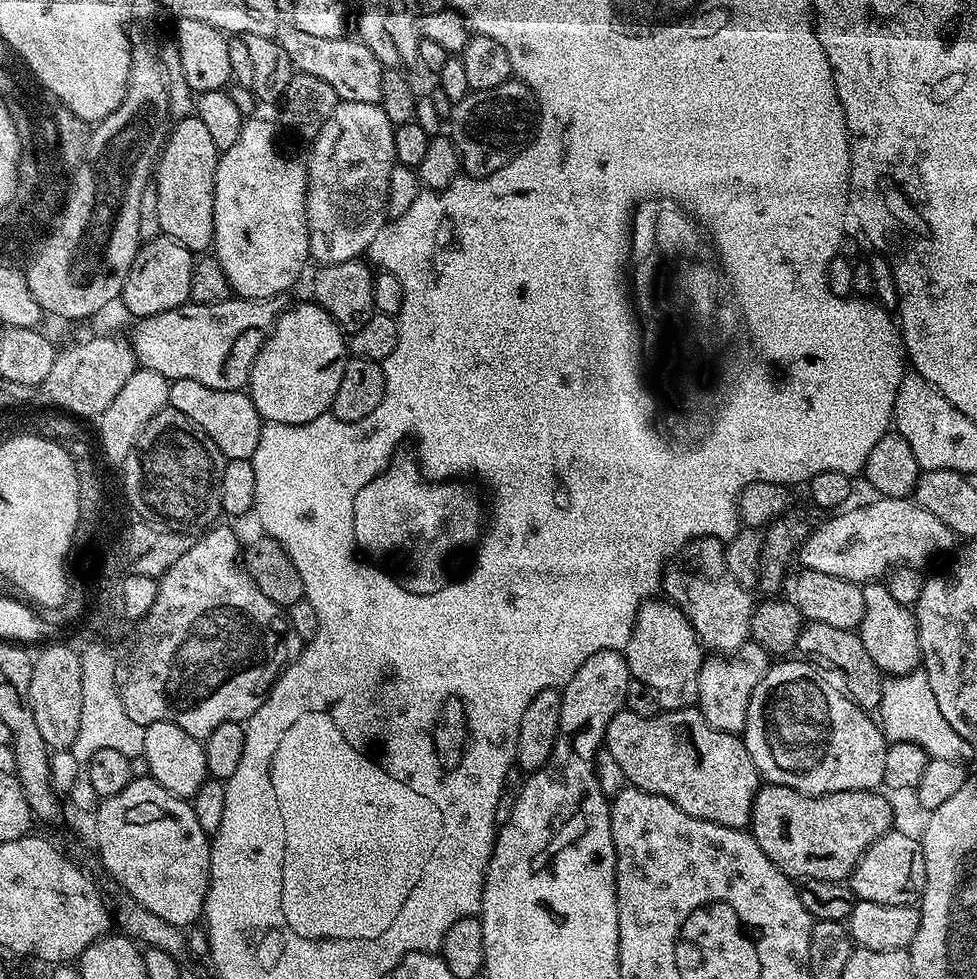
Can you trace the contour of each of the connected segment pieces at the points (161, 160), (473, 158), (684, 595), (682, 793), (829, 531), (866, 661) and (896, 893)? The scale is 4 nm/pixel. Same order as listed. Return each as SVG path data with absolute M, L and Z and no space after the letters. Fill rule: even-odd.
M189 114L183 118L177 119L171 125L170 131L164 141L164 147L158 157L158 163L154 169L154 183L158 190L158 222L160 231L171 240L176 240L182 246L186 246L193 254L204 254L213 247L214 238L214 194L216 193L216 162L218 159L218 149L214 146L214 138L210 138L210 133L206 131L206 125L194 114Z
M515 78L494 86L494 90L469 91L453 103L450 124L450 139L460 156L463 175L480 180L502 170L531 143L538 124L538 97Z
M713 536L692 540L667 565L662 592L671 603L678 605L696 631L705 649L716 654L736 652L752 635L753 593L741 586L730 574L724 557L725 541Z
M695 707L664 710L654 718L642 718L642 714L622 710L614 714L614 718L610 718L603 747L614 754L618 766L622 766L625 781L631 787L664 796L694 818L731 828L749 827L752 803L756 800L756 792L762 787L762 777L757 772L743 739L731 732L719 732L712 728Z
M872 498L869 504L861 508L849 507L829 515L825 524L816 524L812 533L803 540L798 548L798 560L804 568L818 570L821 574L834 574L843 580L858 585L866 585L887 577L893 568L919 568L931 562L935 556L943 552L951 553L954 534L942 522L942 518L934 518L930 510L918 506L915 499L899 500L898 498Z
M826 622L805 623L796 639L796 652L808 663L816 665L828 677L828 681L845 696L849 696L858 707L865 710L879 709L885 677L874 658L870 658L866 646L862 646L859 631L838 630L838 626L826 626Z
M890 831L864 852L850 877L850 887L857 900L879 904L915 905L926 886L926 858L919 839Z

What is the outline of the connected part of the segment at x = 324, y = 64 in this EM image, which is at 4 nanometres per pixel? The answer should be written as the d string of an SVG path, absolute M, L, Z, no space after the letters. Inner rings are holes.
M284 22L281 23L274 39L280 43L282 50L286 50L296 72L314 74L314 78L322 78L322 82L333 88L337 101L381 103L382 74L385 69L378 62L378 58L374 58L374 54L366 50L359 38L348 40L347 35L318 38L314 34L298 30L298 26Z

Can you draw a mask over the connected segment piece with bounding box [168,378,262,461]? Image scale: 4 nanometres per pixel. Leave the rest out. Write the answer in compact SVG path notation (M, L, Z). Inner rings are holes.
M182 378L169 383L168 407L178 410L178 414L186 414L190 422L206 430L214 438L214 446L222 450L225 461L251 460L254 450L258 450L262 418L247 391L214 390L202 386L202 382L194 382L194 378Z

